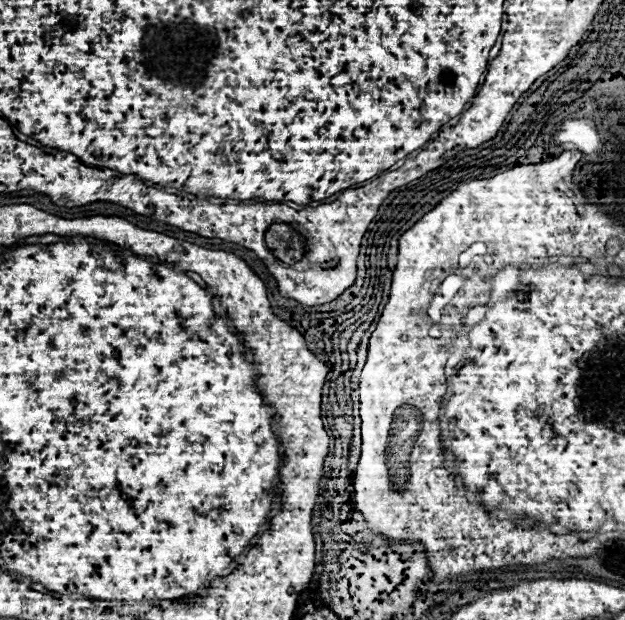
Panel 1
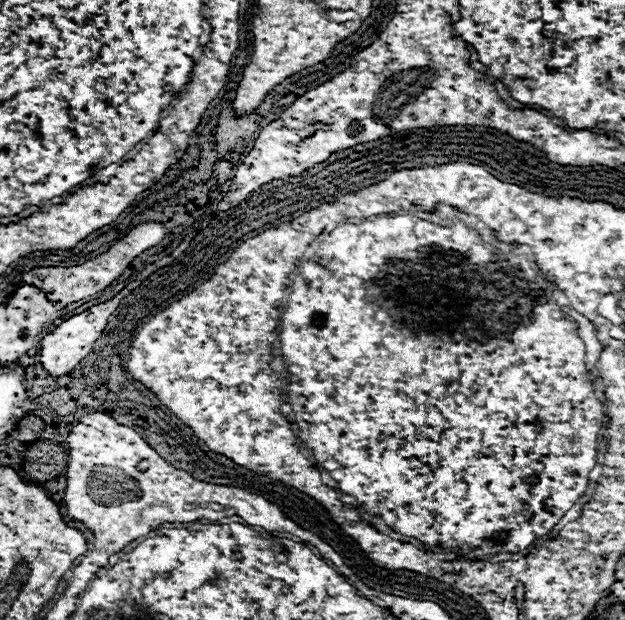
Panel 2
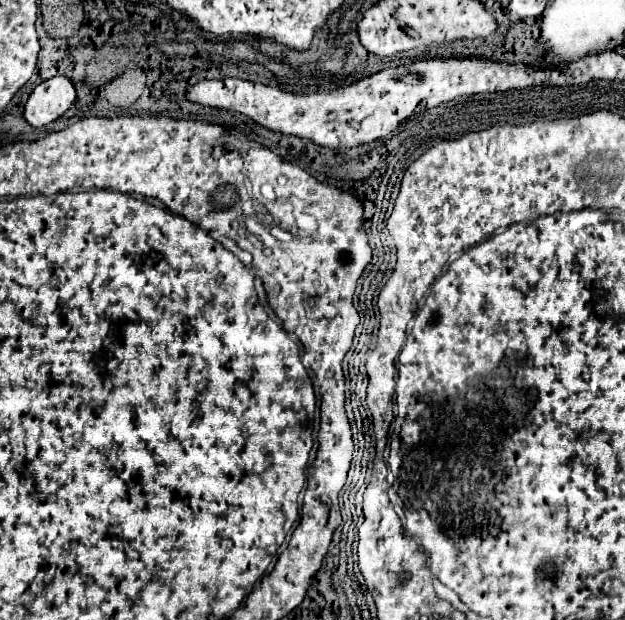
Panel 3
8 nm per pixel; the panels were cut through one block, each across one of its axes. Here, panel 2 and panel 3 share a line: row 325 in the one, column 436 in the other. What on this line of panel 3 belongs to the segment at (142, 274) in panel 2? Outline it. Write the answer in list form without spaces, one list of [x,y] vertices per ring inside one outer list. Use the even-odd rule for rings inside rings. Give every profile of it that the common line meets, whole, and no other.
[[[428,60],[400,68],[388,68],[352,86],[332,92],[290,94],[264,84],[226,78],[202,80],[186,90],[186,98],[192,104],[244,114],[266,130],[306,138],[318,146],[340,150],[386,138],[408,116],[430,110],[458,96],[504,92],[512,88],[525,89],[537,82],[544,83],[552,76],[552,69],[530,68],[524,64],[496,64],[488,60]]]

